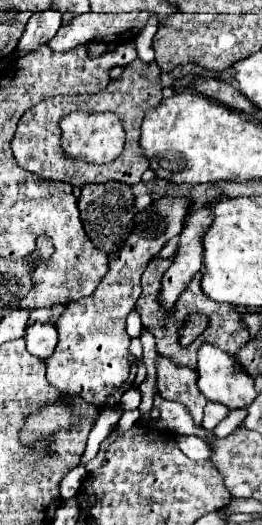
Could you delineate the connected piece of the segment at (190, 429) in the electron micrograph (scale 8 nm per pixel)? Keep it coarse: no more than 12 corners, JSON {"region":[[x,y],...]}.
{"region":[[153,395],[153,407],[175,435],[194,435],[205,442],[213,432],[195,427],[177,403]]}

